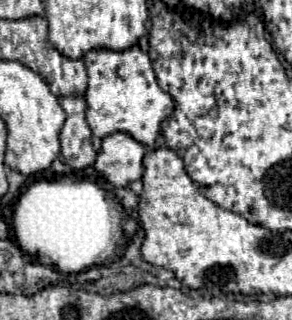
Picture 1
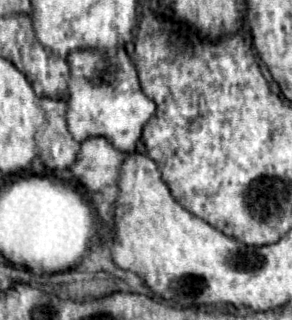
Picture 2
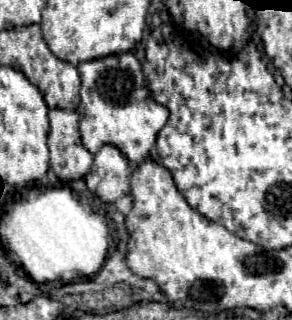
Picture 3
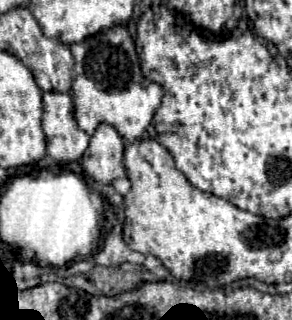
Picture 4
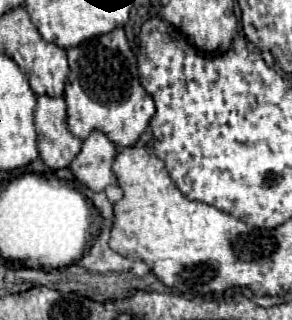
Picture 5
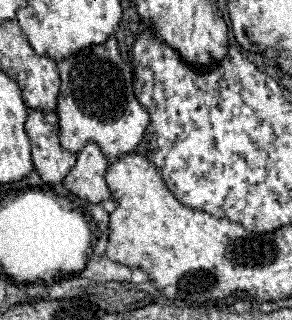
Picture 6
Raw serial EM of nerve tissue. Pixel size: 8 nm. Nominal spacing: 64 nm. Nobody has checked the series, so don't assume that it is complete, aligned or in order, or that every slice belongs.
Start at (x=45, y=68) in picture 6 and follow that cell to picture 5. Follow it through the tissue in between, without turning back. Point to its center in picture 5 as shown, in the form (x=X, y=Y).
(x=13, y=35)

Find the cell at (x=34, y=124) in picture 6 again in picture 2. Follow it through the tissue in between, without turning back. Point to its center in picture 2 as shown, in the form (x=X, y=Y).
(x=56, y=150)

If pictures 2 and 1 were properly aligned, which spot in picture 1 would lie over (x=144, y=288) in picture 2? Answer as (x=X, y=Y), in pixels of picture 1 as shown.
(x=171, y=279)

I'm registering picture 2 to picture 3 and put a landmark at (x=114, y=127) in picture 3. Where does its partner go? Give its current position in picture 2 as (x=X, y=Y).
(x=100, y=116)

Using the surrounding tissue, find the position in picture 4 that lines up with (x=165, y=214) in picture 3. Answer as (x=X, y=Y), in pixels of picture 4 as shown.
(x=166, y=191)

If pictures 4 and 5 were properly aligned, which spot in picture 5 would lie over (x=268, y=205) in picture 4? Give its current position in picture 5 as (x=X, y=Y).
(x=261, y=216)

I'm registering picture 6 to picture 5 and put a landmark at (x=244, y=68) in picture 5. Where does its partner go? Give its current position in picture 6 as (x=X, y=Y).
(x=237, y=75)

